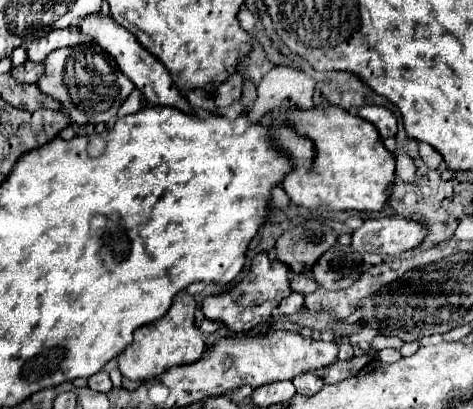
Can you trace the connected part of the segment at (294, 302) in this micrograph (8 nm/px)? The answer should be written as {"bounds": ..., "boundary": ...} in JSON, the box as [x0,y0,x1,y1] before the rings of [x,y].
{"bounds":[280,294,304,314],"boundary":[[[290,294],[288,298],[284,298],[284,300],[280,302],[280,312],[284,312],[284,314],[294,314],[294,312],[298,312],[302,306],[304,306],[304,296]]]}

